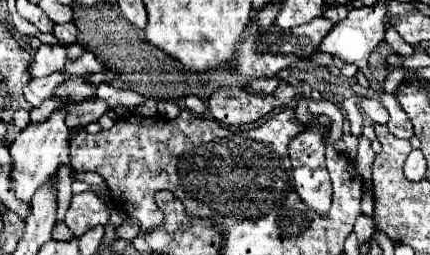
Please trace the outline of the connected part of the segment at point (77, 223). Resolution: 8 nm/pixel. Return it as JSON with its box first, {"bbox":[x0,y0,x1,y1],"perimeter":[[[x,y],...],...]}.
{"bbox":[66,191,110,237],"perimeter":[[[90,191],[76,193],[66,213],[66,225],[76,237],[84,235],[88,229],[96,225],[106,225],[108,219],[110,219],[108,203],[104,203]]]}

